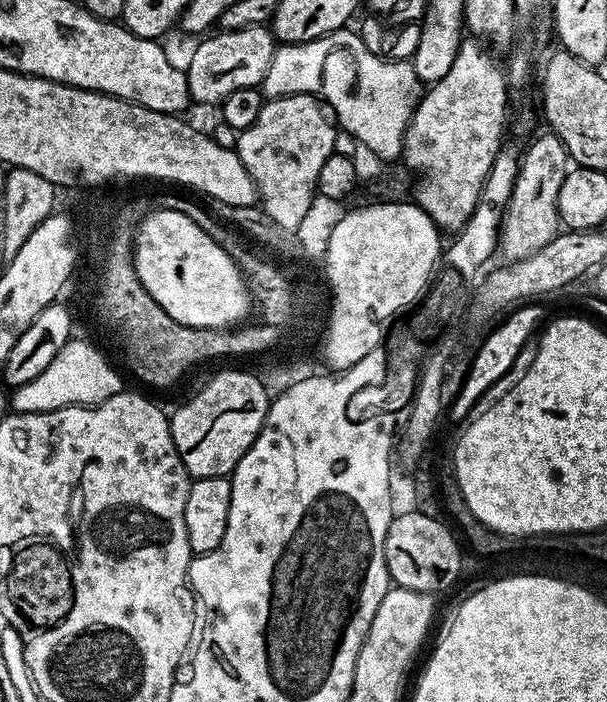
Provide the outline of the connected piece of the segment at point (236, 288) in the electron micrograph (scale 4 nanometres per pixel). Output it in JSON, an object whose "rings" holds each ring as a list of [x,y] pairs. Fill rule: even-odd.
{"rings":[[[162,209],[147,213],[135,231],[132,262],[136,266],[136,277],[150,298],[154,298],[154,302],[158,302],[158,306],[162,306],[162,310],[179,324],[191,328],[231,329],[243,325],[247,321],[244,319],[254,309],[254,297],[248,282],[230,254],[226,254],[226,250],[222,250],[222,246],[218,246],[218,242],[214,242],[214,238],[202,230],[202,226],[198,226],[198,222],[190,222],[190,218],[178,210]]]}

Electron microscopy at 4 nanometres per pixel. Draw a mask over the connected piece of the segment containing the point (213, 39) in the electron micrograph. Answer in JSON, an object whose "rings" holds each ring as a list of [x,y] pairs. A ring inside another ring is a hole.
{"rings":[[[255,24],[249,28],[229,28],[217,31],[217,36],[208,34],[204,40],[192,52],[192,57],[186,63],[188,74],[188,94],[193,101],[200,104],[219,105],[227,96],[234,94],[234,90],[243,88],[254,88],[263,85],[264,75],[270,66],[274,55],[274,37],[265,25]]]}

